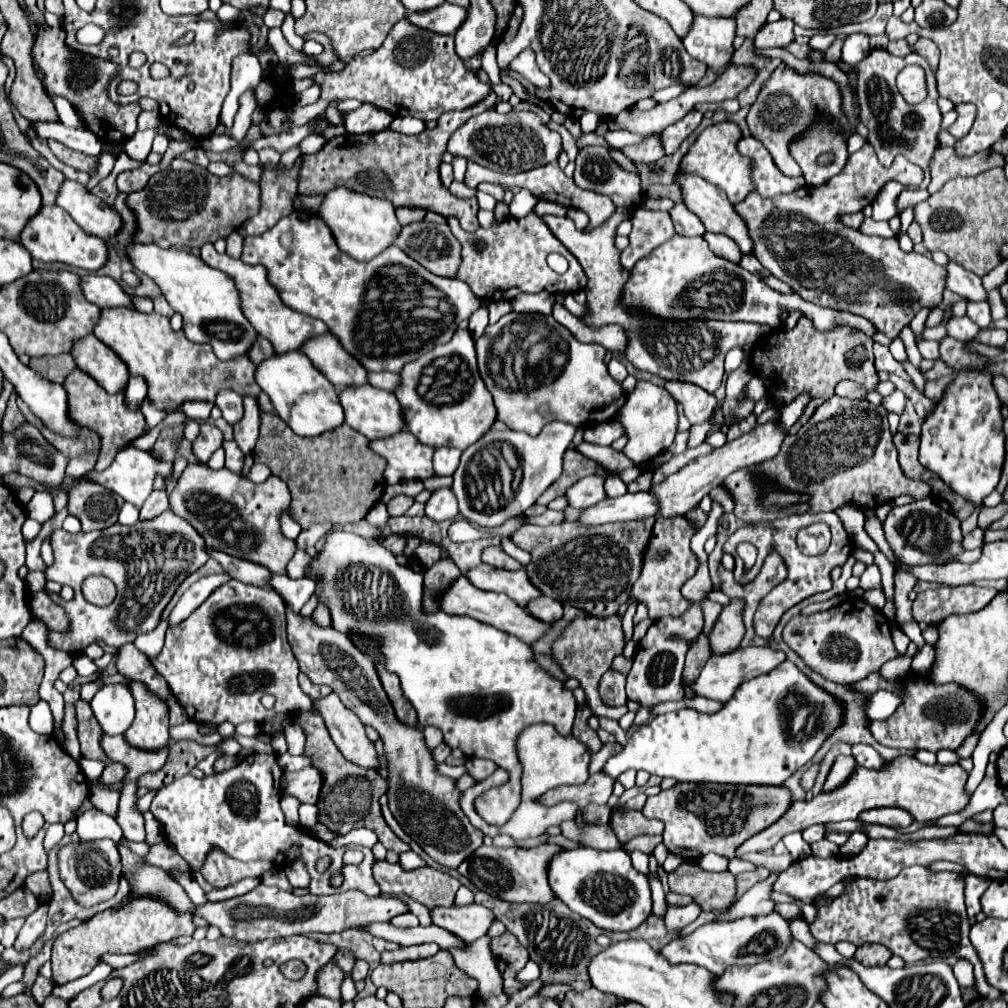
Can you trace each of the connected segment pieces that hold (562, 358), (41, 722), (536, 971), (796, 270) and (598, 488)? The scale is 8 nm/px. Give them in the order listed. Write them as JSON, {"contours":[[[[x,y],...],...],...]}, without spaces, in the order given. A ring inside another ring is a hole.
{"contours":[[[[545,318],[545,328],[547,330],[543,330],[535,342],[527,334],[517,334],[517,350],[495,350],[497,340],[503,342],[503,332],[495,332],[495,328],[491,330],[491,326],[487,326],[483,352],[477,352],[477,360],[481,378],[495,400],[497,420],[505,422],[511,430],[537,436],[545,424],[555,420],[583,428],[591,422],[599,422],[607,406],[619,412],[623,388],[607,372],[605,348],[597,342],[583,344],[575,340],[567,328],[553,328],[551,318]],[[543,360],[549,366],[547,370],[539,370]]],[[[43,700],[31,708],[29,724],[37,734],[53,734],[53,716],[47,704],[43,704]]],[[[529,960],[527,966],[523,968],[523,972],[519,972],[519,980],[523,980],[523,982],[531,982],[531,980],[537,980],[539,974],[541,974],[539,964],[533,962],[533,960]]],[[[865,144],[849,156],[841,174],[821,186],[805,186],[773,198],[751,192],[733,208],[747,224],[753,254],[775,278],[789,284],[803,300],[847,310],[869,320],[887,338],[895,338],[919,308],[941,304],[945,268],[919,252],[903,252],[899,242],[871,240],[871,236],[839,222],[839,216],[869,206],[887,180],[889,174],[879,164],[873,146]]],[[[587,476],[587,478],[575,482],[565,492],[569,506],[571,508],[587,508],[587,506],[593,506],[599,500],[603,500],[605,498],[605,490],[603,490],[605,479],[605,476]]]]}

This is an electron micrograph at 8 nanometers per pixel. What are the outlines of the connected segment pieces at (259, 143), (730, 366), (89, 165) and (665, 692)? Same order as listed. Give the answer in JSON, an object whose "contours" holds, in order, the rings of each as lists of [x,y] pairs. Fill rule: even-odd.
{"contours":[[[[306,123],[302,126],[292,126],[292,128],[288,131],[263,137],[251,142],[248,147],[254,148],[256,151],[270,147],[275,149],[280,154],[283,154],[283,152],[286,152],[293,146],[298,145],[302,139],[310,135],[311,128],[312,125],[309,123]]],[[[731,348],[725,357],[725,372],[733,372],[743,362],[743,349]]],[[[49,140],[49,148],[51,152],[67,166],[73,166],[77,170],[83,170],[83,172],[93,172],[95,164],[97,164],[97,158],[91,158],[91,156],[85,156],[81,152],[75,152],[71,148],[67,148],[65,144],[57,142],[57,140]]],[[[713,506],[705,526],[699,530],[699,534],[693,536],[691,542],[691,550],[699,556],[701,566],[697,570],[697,574],[687,580],[681,588],[681,592],[685,594],[685,598],[689,600],[689,610],[681,616],[681,618],[673,618],[673,616],[665,616],[659,618],[651,624],[651,628],[647,630],[645,638],[637,644],[637,652],[633,656],[633,666],[627,674],[627,698],[635,700],[637,704],[641,704],[639,712],[637,712],[637,724],[643,724],[651,718],[651,706],[661,704],[661,702],[669,702],[669,700],[681,700],[685,696],[685,690],[681,686],[681,672],[683,672],[683,662],[685,662],[685,654],[689,648],[689,642],[695,640],[695,636],[703,630],[703,612],[701,612],[701,602],[707,600],[707,594],[713,592],[713,584],[709,578],[709,570],[707,570],[707,552],[703,550],[705,540],[717,532],[717,518],[723,516],[721,506]],[[669,636],[677,636],[677,640],[669,640]]]]}

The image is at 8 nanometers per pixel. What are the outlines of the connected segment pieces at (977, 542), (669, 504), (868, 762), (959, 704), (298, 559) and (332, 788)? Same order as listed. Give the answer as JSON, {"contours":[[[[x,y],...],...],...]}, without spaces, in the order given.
{"contours":[[[[975,528],[973,532],[969,532],[965,538],[963,538],[963,548],[965,550],[973,550],[973,548],[981,548],[983,546],[983,530]]],[[[779,420],[757,424],[751,432],[747,432],[747,434],[743,434],[743,436],[739,436],[739,438],[727,442],[727,444],[723,444],[721,448],[715,448],[711,454],[691,460],[679,472],[671,474],[669,478],[665,478],[663,482],[659,482],[659,484],[655,484],[651,488],[651,494],[655,496],[655,500],[659,504],[659,514],[657,516],[671,518],[671,516],[687,514],[695,504],[701,502],[701,498],[705,494],[709,494],[715,486],[719,486],[723,482],[723,478],[727,478],[731,472],[741,470],[741,468],[757,466],[757,464],[777,456],[785,436],[787,436],[787,432],[781,428]]],[[[855,744],[853,746],[853,756],[855,756],[855,760],[859,762],[859,766],[863,766],[863,768],[871,768],[871,770],[881,770],[881,768],[885,768],[885,764],[887,764],[887,760],[883,760],[871,746],[867,746],[867,744]]],[[[873,672],[865,680],[851,684],[855,692],[873,696],[877,690],[889,690],[903,696],[901,706],[887,720],[873,720],[871,734],[873,738],[889,748],[925,748],[937,752],[941,748],[957,750],[961,742],[971,736],[977,724],[983,720],[983,702],[979,696],[959,684],[935,684],[929,676],[909,674],[899,680],[885,680],[879,672]]],[[[297,550],[295,556],[291,558],[291,562],[287,564],[287,576],[289,578],[301,578],[309,562],[311,562],[311,558],[307,556],[307,552],[305,550]]],[[[301,674],[299,676],[299,684],[301,684],[301,690],[311,698],[313,702],[313,710],[311,712],[297,712],[295,714],[295,722],[301,724],[303,730],[307,730],[307,746],[305,746],[305,756],[311,758],[311,766],[317,768],[323,776],[323,788],[321,788],[321,794],[319,794],[319,800],[317,800],[317,808],[319,808],[319,816],[317,816],[317,822],[325,824],[331,832],[337,832],[339,836],[351,832],[351,828],[369,828],[377,834],[379,842],[389,848],[389,850],[395,850],[395,852],[405,852],[409,850],[409,846],[399,840],[391,828],[387,826],[387,822],[383,820],[383,814],[381,814],[381,804],[379,804],[379,798],[387,792],[387,780],[377,772],[377,770],[371,770],[371,768],[363,768],[363,766],[357,766],[357,764],[351,764],[349,760],[343,758],[343,754],[339,752],[339,748],[335,746],[335,742],[331,740],[329,732],[327,732],[327,726],[323,722],[323,716],[319,714],[319,710],[315,708],[315,702],[323,696],[327,696],[331,692],[331,688],[327,686],[315,686],[311,684],[311,680]]]]}

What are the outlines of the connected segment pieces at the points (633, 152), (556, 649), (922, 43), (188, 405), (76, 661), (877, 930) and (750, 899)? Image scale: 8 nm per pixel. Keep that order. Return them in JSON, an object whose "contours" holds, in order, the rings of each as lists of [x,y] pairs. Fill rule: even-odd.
{"contours":[[[[649,134],[649,136],[643,138],[641,144],[625,146],[623,148],[623,154],[629,160],[635,160],[635,162],[657,162],[659,158],[665,156],[661,134]]],[[[611,616],[607,620],[599,618],[575,618],[563,632],[561,636],[551,644],[551,656],[553,660],[561,666],[567,678],[577,678],[579,686],[585,690],[585,700],[587,706],[591,708],[591,714],[601,718],[613,718],[619,720],[625,712],[627,706],[607,706],[599,692],[597,692],[597,682],[599,678],[611,668],[611,662],[617,654],[621,654],[625,648],[625,632],[621,628],[621,616]]],[[[919,38],[919,40],[911,46],[911,52],[917,52],[917,54],[921,54],[921,56],[927,56],[927,62],[929,62],[932,70],[937,71],[939,48],[935,48],[935,42],[931,42],[931,40],[927,40],[927,38]]],[[[183,402],[173,412],[183,412],[189,420],[207,420],[211,408],[213,408],[211,402]]],[[[81,653],[76,655],[73,659],[73,666],[80,676],[93,676],[96,674],[97,666],[87,655]],[[81,655],[81,656],[80,656]]],[[[927,866],[905,868],[899,876],[879,882],[867,878],[843,878],[845,890],[831,904],[817,908],[815,920],[809,924],[811,934],[825,942],[837,944],[841,940],[861,946],[865,942],[879,942],[907,964],[923,958],[967,958],[975,966],[975,988],[981,998],[997,1000],[1003,994],[991,986],[983,976],[981,962],[973,944],[969,942],[969,918],[963,900],[963,876],[955,872],[927,872]]],[[[771,874],[767,880],[763,880],[763,882],[759,882],[759,884],[755,884],[751,890],[747,890],[745,892],[745,896],[737,902],[737,904],[733,904],[729,911],[724,910],[719,913],[717,912],[717,916],[713,918],[714,921],[733,921],[735,918],[741,918],[741,916],[759,916],[759,914],[767,914],[767,912],[773,912],[775,910],[775,902],[771,902],[771,898],[769,898],[769,894],[771,894],[771,890],[773,890],[773,880],[777,878],[777,874]]]]}

